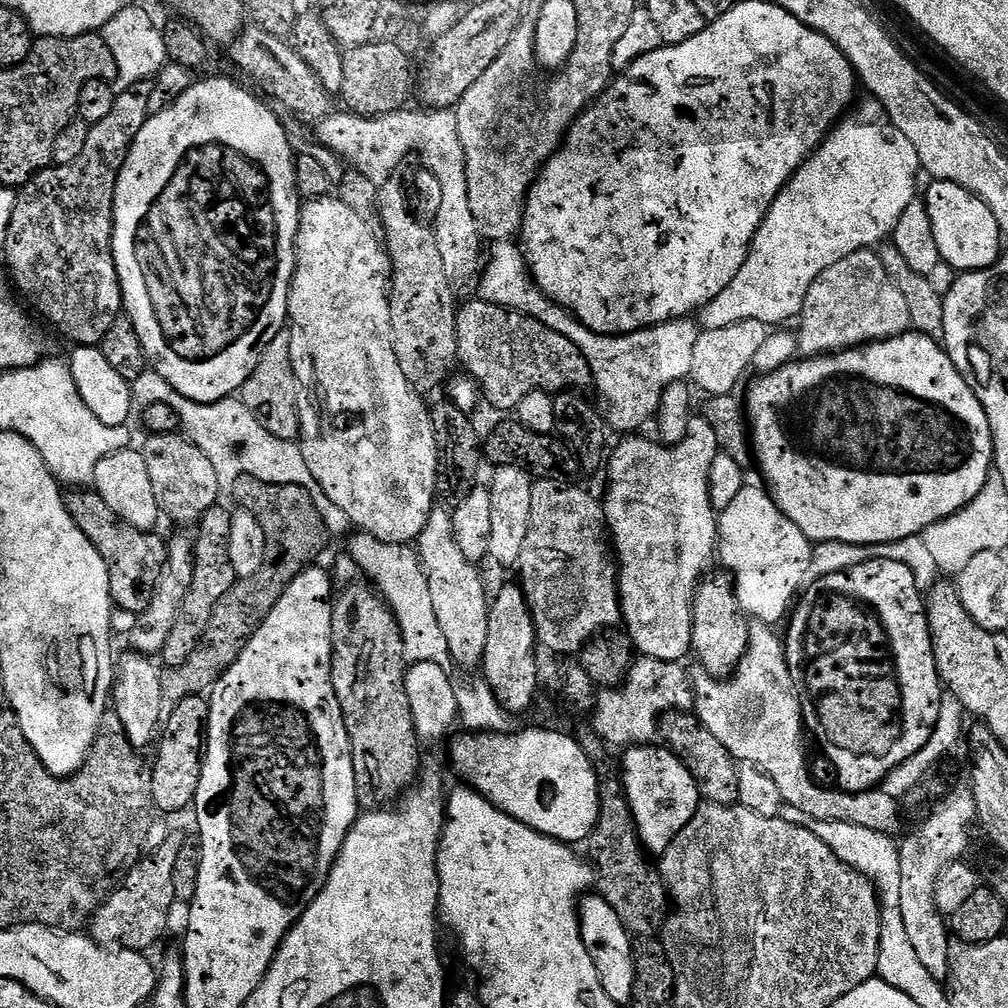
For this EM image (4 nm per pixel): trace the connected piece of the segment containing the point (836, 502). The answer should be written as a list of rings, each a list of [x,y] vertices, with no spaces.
[[[909,330],[903,332],[900,336],[891,336],[888,340],[875,340],[873,344],[861,344],[859,348],[846,348],[842,352],[830,352],[826,356],[797,358],[793,360],[791,364],[783,364],[778,370],[765,372],[757,375],[755,378],[757,380],[753,382],[752,389],[749,390],[748,396],[746,395],[748,427],[750,429],[750,439],[755,463],[758,465],[758,468],[760,464],[760,472],[764,475],[765,480],[763,480],[763,483],[766,485],[767,491],[771,493],[772,500],[777,504],[778,510],[780,510],[786,518],[791,520],[791,522],[794,522],[794,525],[802,530],[802,534],[806,534],[808,540],[816,544],[846,542],[847,544],[869,546],[868,544],[896,544],[899,540],[910,539],[911,536],[919,537],[934,522],[944,520],[946,517],[954,515],[955,512],[967,506],[982,490],[982,486],[987,482],[990,473],[993,471],[992,435],[990,434],[990,422],[986,422],[986,410],[982,410],[982,402],[978,402],[974,390],[970,390],[970,386],[964,381],[962,374],[958,374],[954,362],[950,362],[948,353],[945,352],[943,343],[941,343],[939,339],[931,336],[923,336],[921,332]]]

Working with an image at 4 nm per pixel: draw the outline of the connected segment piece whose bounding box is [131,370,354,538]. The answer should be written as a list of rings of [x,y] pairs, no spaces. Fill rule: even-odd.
[[[151,370],[138,374],[138,378],[131,381],[131,386],[132,399],[137,405],[165,403],[178,414],[179,431],[187,436],[194,446],[198,446],[198,450],[202,450],[206,458],[210,458],[210,466],[214,466],[214,474],[218,474],[221,486],[231,486],[243,476],[252,476],[262,482],[302,486],[302,490],[306,490],[306,494],[314,498],[314,506],[318,506],[318,514],[322,514],[324,525],[333,537],[344,538],[353,531],[354,525],[350,522],[350,518],[346,518],[344,511],[334,506],[330,498],[326,498],[322,486],[314,482],[314,474],[310,474],[310,466],[306,466],[303,447],[295,440],[274,438],[274,434],[270,434],[270,430],[266,430],[266,426],[262,426],[262,422],[258,422],[258,418],[250,414],[250,410],[246,410],[246,406],[239,398],[214,403],[203,400],[194,402],[178,394],[178,390],[174,390],[174,386],[170,386],[170,382],[162,378],[162,374]]]

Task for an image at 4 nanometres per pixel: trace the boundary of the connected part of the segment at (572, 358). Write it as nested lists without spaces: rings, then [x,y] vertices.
[[[479,298],[459,305],[456,313],[458,330],[458,364],[479,384],[480,395],[496,408],[514,410],[526,394],[551,392],[559,394],[593,387],[592,371],[578,346],[542,326],[534,318],[516,312],[511,306],[503,308]]]

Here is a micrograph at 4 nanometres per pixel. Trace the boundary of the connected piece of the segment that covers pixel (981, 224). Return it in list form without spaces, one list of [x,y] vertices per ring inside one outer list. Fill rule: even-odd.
[[[932,180],[929,185],[928,193],[923,193],[922,199],[934,226],[934,240],[938,242],[941,261],[958,274],[977,272],[996,263],[1002,255],[1002,237],[998,218],[990,214],[990,206],[954,182]]]

